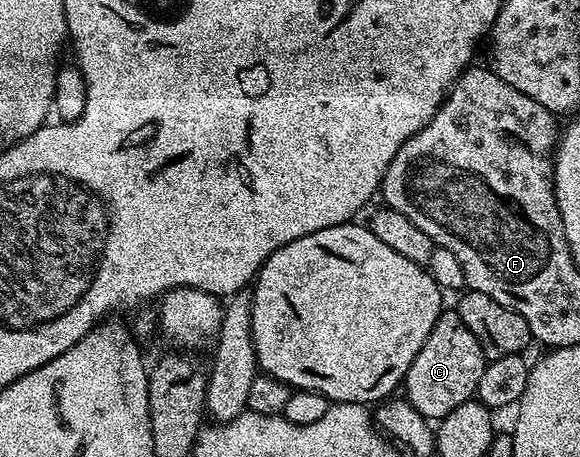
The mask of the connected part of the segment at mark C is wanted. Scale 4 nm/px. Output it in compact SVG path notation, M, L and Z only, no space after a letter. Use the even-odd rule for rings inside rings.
M455 310L441 311L438 322L434 322L434 330L430 330L430 338L422 342L422 350L418 350L414 362L410 362L410 370L405 374L402 385L403 395L408 404L418 410L418 414L422 414L429 422L439 422L446 414L450 414L450 410L454 410L454 406L462 406L462 402L477 395L485 365L486 357L482 346L478 346L478 338L466 330L460 315Z

